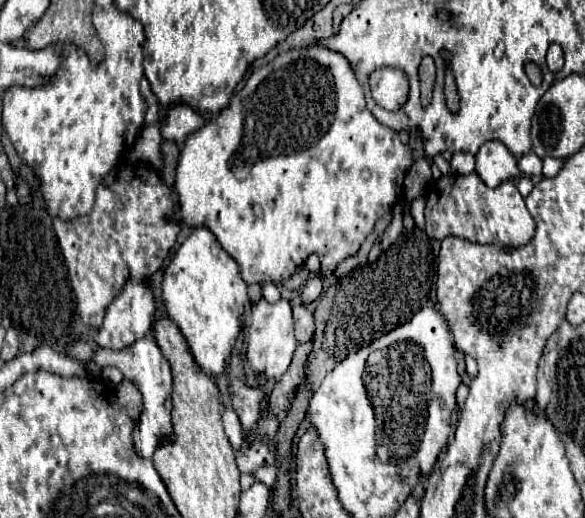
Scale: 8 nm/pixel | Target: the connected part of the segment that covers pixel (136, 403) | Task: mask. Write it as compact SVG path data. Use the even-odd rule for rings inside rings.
M123 380L117 386L117 400L129 412L129 416L133 420L139 418L139 414L141 414L141 394L129 380Z

